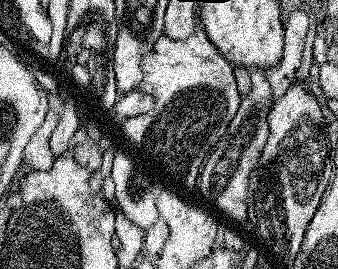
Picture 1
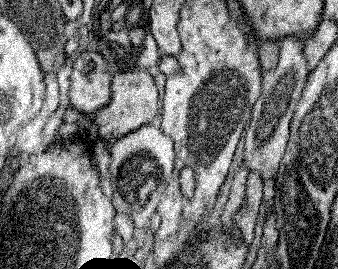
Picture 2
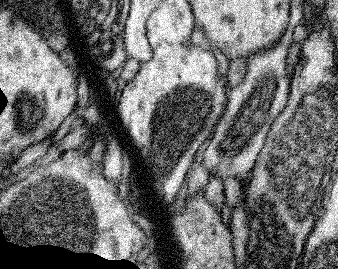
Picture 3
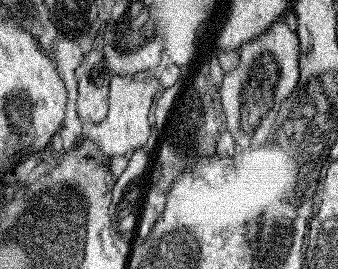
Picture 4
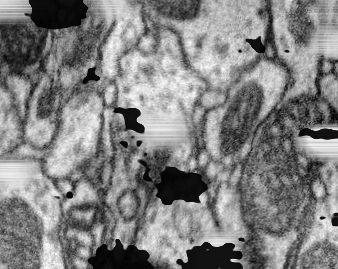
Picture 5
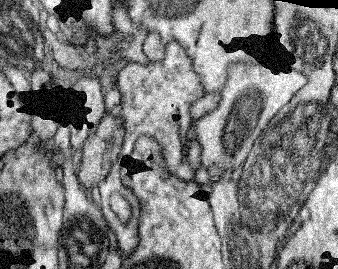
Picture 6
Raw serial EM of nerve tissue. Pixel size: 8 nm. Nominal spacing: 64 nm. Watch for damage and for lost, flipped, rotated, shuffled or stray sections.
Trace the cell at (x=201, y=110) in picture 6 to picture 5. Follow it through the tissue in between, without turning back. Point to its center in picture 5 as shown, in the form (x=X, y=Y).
(x=213, y=99)

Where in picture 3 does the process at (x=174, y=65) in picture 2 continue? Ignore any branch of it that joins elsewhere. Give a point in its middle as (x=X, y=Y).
(x=131, y=69)

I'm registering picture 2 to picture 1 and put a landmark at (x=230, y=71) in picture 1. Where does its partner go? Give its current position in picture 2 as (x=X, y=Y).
(x=264, y=44)

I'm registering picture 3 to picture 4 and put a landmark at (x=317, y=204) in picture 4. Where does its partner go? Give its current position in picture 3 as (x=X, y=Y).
(x=314, y=227)

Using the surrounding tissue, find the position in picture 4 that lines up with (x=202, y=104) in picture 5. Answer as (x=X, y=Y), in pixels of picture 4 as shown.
(x=212, y=72)

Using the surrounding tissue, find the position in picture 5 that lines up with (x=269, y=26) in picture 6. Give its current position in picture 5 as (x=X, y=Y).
(x=263, y=19)

